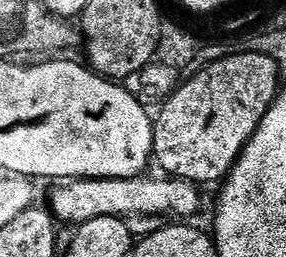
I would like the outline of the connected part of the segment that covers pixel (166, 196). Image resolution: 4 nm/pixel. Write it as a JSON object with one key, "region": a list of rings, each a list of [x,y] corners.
{"region":[[[136,175],[133,179],[75,179],[54,186],[57,188],[48,206],[62,224],[72,225],[95,221],[95,217],[125,219],[129,215],[178,215],[178,220],[189,221],[192,215],[200,213],[202,188],[198,184],[170,177],[149,178]]]}

